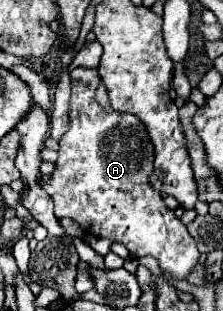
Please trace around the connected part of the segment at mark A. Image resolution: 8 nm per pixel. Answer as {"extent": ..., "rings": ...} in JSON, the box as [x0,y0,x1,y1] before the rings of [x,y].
{"extent":[40,67,198,279],"rings":[[[78,67],[70,71],[72,75],[72,93],[70,93],[70,127],[60,139],[56,167],[48,179],[40,179],[40,187],[54,201],[54,215],[58,219],[70,217],[74,219],[86,233],[96,237],[108,237],[122,243],[134,257],[152,255],[160,267],[172,275],[174,279],[186,279],[188,273],[198,263],[196,241],[188,233],[186,225],[174,215],[172,209],[164,205],[162,195],[152,187],[150,175],[154,173],[154,147],[144,131],[140,119],[130,113],[104,111],[100,103],[96,103],[96,87],[100,85],[98,71]]]}

